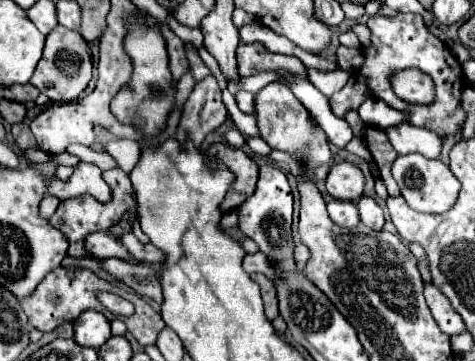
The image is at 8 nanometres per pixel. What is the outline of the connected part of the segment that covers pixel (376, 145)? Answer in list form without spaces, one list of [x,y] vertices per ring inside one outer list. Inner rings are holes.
[[[368,125],[366,131],[364,131],[364,143],[366,143],[366,147],[370,149],[370,153],[372,153],[376,165],[378,165],[378,169],[380,169],[380,177],[382,177],[382,181],[386,183],[388,193],[394,195],[394,197],[400,195],[398,185],[396,185],[396,181],[394,181],[394,177],[392,177],[392,173],[390,173],[390,167],[392,167],[394,159],[398,157],[398,153],[396,153],[394,147],[390,145],[386,131],[380,129],[380,127]]]

